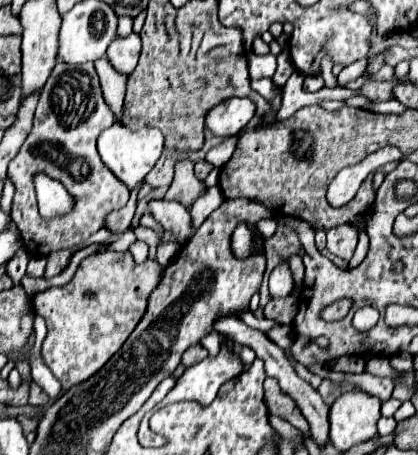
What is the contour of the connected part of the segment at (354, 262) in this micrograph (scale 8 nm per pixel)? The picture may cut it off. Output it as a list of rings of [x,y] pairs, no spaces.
[[[366,231],[359,233],[358,244],[353,257],[349,261],[348,268],[352,269],[357,267],[366,257],[369,249],[369,238]]]

